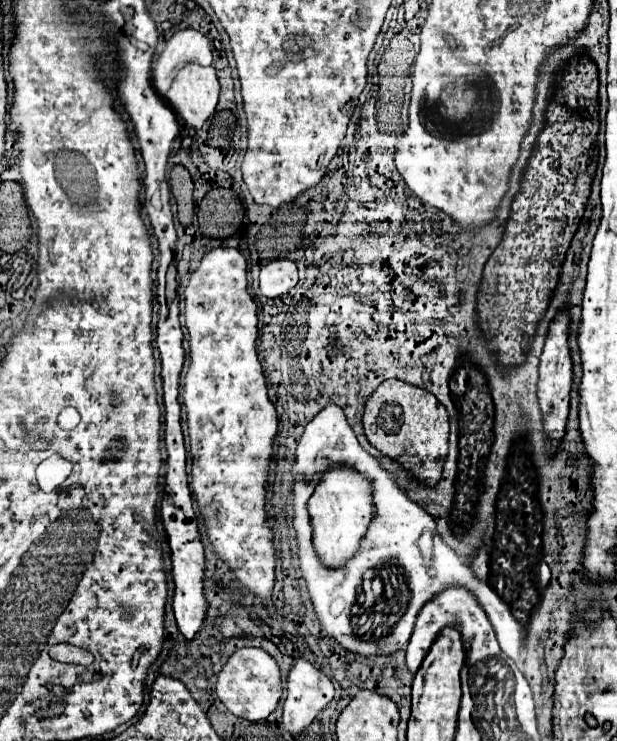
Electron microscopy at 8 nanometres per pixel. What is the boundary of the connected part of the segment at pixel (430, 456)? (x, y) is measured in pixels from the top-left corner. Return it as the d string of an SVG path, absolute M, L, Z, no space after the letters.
M387 379L377 387L365 405L363 429L369 443L407 469L413 479L429 487L439 483L447 457L449 415L435 395L405 381Z

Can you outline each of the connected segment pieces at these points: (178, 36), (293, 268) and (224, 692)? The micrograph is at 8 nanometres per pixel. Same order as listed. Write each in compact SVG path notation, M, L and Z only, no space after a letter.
M183 29L177 31L165 45L163 53L155 61L153 67L153 85L155 89L165 95L181 67L187 63L197 63L197 65L211 65L213 53L211 53L211 43L209 39L195 31L195 29Z
M273 259L261 267L259 289L265 297L279 297L297 285L297 265L291 259Z
M243 647L229 657L223 671L219 673L217 695L233 715L251 723L261 723L269 713L275 711L283 695L281 669L267 651L257 647Z

